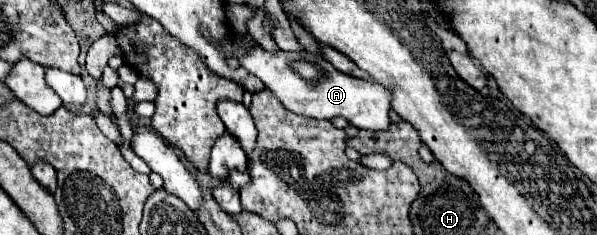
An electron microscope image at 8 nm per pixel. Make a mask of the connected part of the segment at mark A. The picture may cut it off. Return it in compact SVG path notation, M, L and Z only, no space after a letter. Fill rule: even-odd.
M252 42L246 54L238 56L238 60L240 60L240 66L244 66L250 74L258 76L264 82L266 90L270 90L280 100L280 104L294 114L302 114L308 118L326 118L326 120L334 116L344 116L356 128L366 128L366 130L386 130L390 124L390 118L388 118L390 100L392 100L390 90L374 80L360 80L360 78L342 74L322 56L314 56L306 50L268 52L260 44ZM300 56L302 56L302 62L310 62L316 66L318 76L312 82L304 80L294 68L294 64L300 62Z

